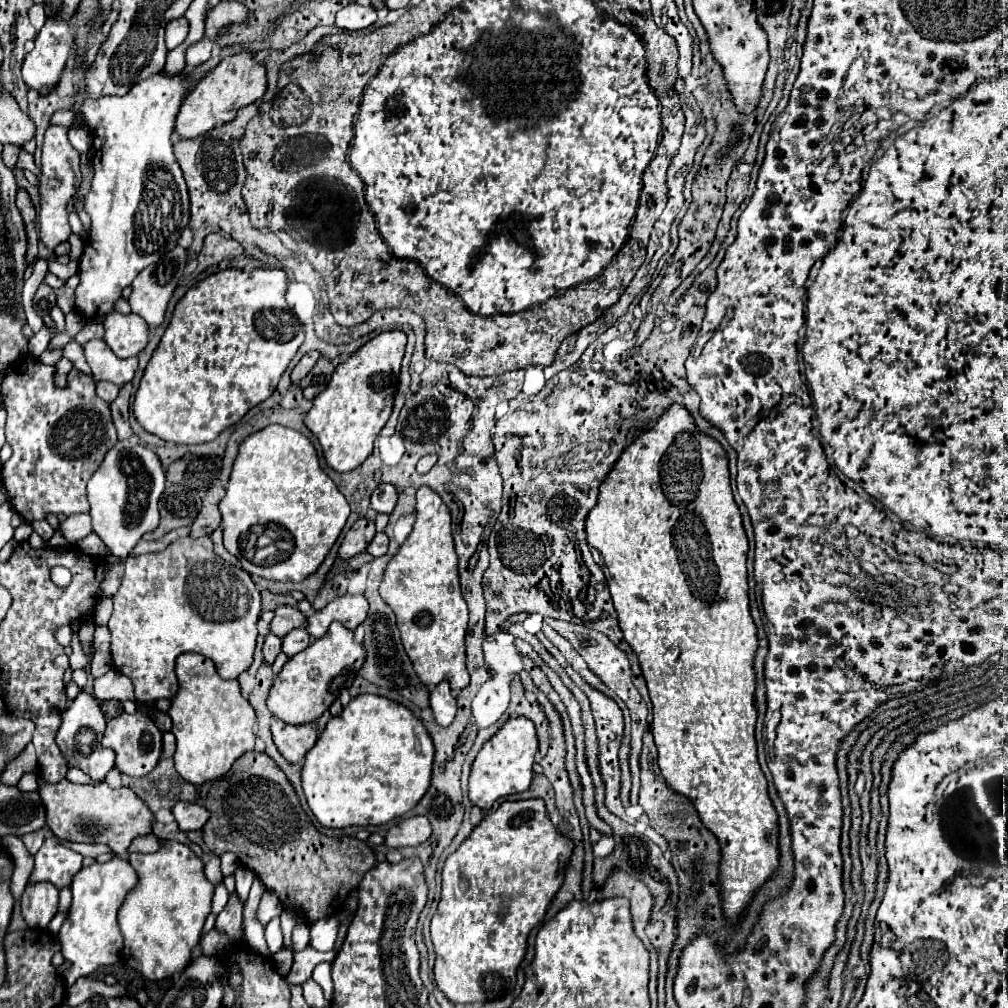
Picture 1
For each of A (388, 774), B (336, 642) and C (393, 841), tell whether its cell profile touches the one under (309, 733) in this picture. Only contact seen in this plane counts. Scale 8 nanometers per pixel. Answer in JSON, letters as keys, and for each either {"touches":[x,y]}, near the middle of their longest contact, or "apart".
{"A":{"touches":[311,748]},"B":{"touches":[293,724]},"C":"apart"}

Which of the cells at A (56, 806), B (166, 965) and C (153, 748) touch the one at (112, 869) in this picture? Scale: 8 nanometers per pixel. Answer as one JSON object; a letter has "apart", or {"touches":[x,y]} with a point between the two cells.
{"A":{"touches":[122,857]},"B":{"touches":[121,905]},"C":"apart"}

